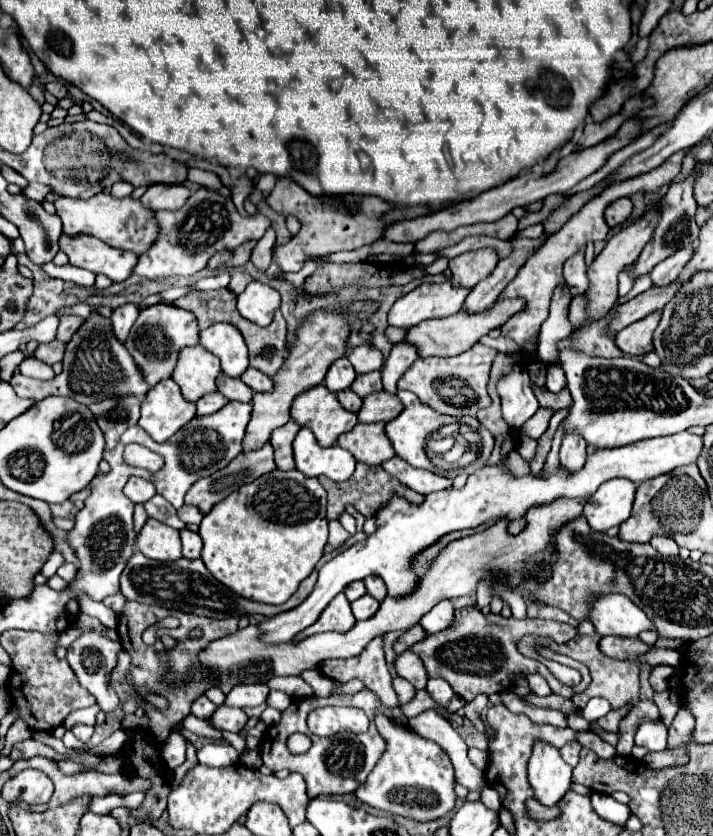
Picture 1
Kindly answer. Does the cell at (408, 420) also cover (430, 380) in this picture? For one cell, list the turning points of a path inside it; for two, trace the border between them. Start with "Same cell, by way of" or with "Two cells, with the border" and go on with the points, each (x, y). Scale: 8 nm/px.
Two cells, with the border (397, 391), (413, 392), (424, 404), (427, 404), (432, 410), (436, 410), (436, 412), (443, 415), (455, 417), (475, 416)

